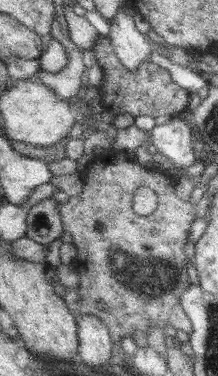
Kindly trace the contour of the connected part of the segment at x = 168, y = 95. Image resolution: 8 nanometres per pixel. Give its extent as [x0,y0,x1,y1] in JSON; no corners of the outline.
[93,36,192,119]

